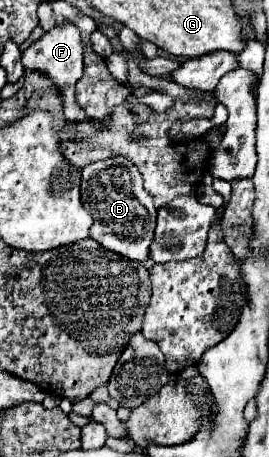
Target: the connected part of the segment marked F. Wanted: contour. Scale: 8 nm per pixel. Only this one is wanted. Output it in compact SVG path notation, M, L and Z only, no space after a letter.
M70 23L56 25L50 33L46 33L40 41L36 41L32 47L28 47L22 53L22 65L32 71L42 71L46 77L50 77L50 81L56 85L56 89L62 97L66 121L84 121L86 119L86 113L82 113L82 109L74 101L74 85L80 81L80 77L84 73L82 41L80 41L80 33L74 25L70 25Z

